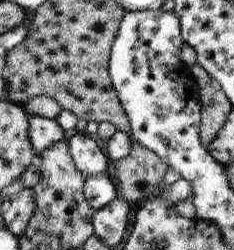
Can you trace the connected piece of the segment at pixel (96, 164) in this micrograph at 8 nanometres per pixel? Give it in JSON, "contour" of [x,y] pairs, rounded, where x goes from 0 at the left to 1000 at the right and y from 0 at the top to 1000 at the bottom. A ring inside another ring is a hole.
{"contour":[[[333,528],[295,556],[291,600],[329,664],[363,704],[423,700],[474,676],[474,648],[432,608],[406,556]]]}

